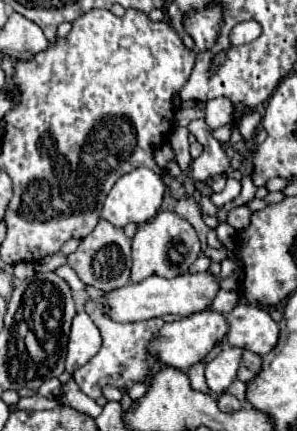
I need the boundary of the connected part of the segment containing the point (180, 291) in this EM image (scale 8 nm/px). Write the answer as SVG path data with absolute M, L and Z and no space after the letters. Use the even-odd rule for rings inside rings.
M210 271L188 273L188 275L180 275L176 279L160 279L158 275L152 275L152 277L144 279L144 283L128 283L126 287L110 291L102 301L110 307L108 315L120 323L146 321L146 319L164 317L164 315L190 317L212 305L216 293L220 291L220 281L222 279L214 277Z

